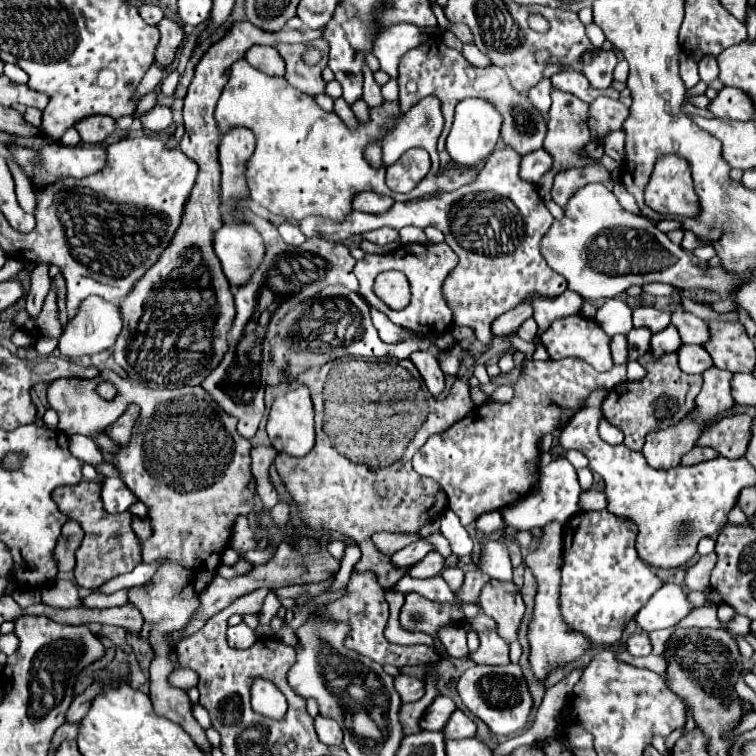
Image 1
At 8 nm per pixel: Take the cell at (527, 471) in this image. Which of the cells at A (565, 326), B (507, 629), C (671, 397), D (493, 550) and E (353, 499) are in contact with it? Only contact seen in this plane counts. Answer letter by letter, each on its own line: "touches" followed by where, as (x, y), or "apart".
A: touches (582, 359)
B: apart
C: touches (618, 384)
D: apart
E: touches (423, 444)

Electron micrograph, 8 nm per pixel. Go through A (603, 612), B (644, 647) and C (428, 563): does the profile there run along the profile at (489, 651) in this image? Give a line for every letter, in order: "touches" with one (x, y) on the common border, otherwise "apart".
A: apart
B: apart
C: apart

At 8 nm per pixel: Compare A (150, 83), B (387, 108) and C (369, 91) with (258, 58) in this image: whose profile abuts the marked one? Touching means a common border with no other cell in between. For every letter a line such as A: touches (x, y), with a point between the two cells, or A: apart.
A: apart
B: touches (261, 70)
C: apart

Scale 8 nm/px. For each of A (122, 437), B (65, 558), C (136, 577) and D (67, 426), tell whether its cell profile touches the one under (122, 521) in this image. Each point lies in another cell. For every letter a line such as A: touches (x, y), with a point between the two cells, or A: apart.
A: apart
B: touches (80, 543)
C: touches (122, 574)
D: touches (141, 552)

